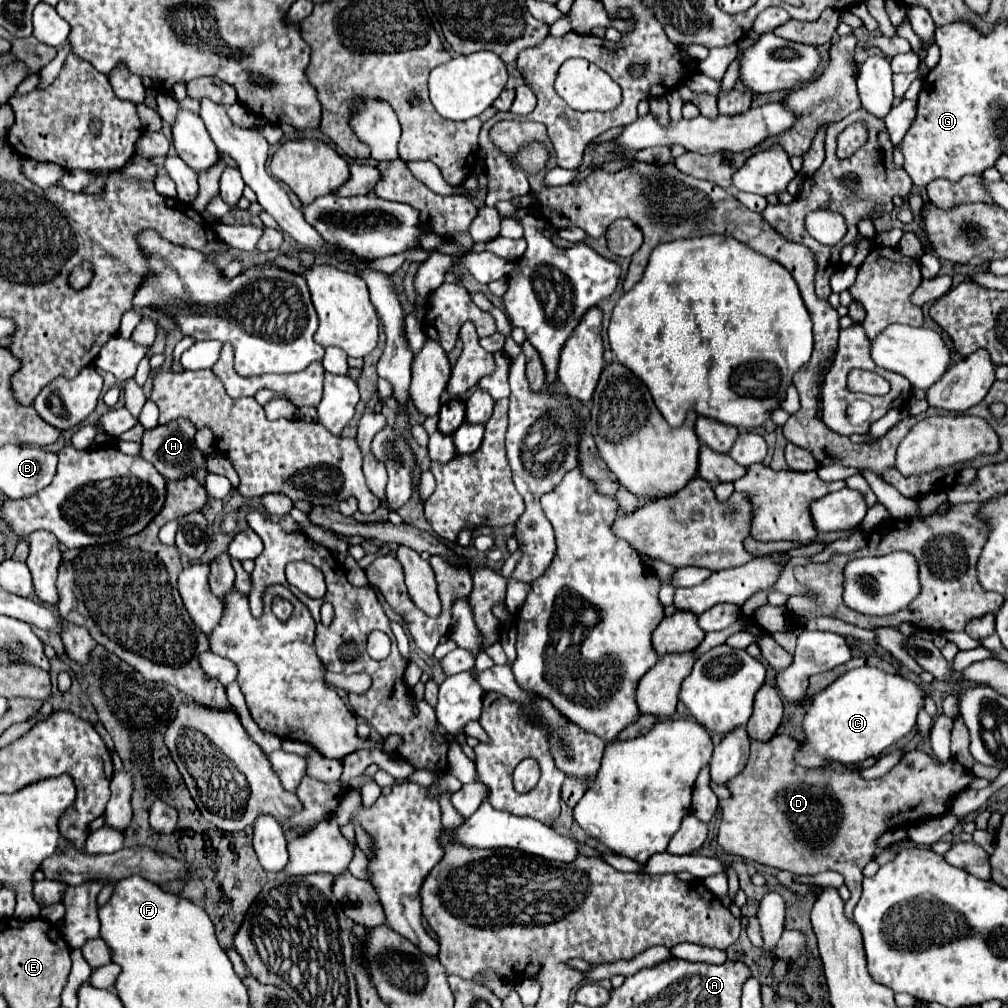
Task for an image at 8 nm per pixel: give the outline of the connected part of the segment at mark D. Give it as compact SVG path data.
M774 735L772 743L752 743L750 761L732 783L726 783L732 797L720 801L722 821L718 829L718 845L732 855L750 859L762 865L790 871L794 875L814 875L822 871L838 871L844 875L846 887L850 889L850 899L846 901L846 913L852 917L852 911L862 895L862 869L874 857L876 839L884 831L908 829L924 817L938 817L946 813L954 795L968 787L974 775L960 767L954 759L948 763L936 763L924 751L906 753L890 773L880 779L866 781L858 777L854 769L836 767L830 761L820 769L806 769L796 761L800 743L788 735Z

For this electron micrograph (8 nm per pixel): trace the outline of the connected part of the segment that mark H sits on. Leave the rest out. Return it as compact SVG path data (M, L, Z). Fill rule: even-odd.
M174 419L166 425L158 425L150 431L144 431L142 437L142 457L154 463L154 467L166 477L166 479L182 479L192 473L196 465L204 465L204 455L194 445L194 433L196 427L188 419Z

